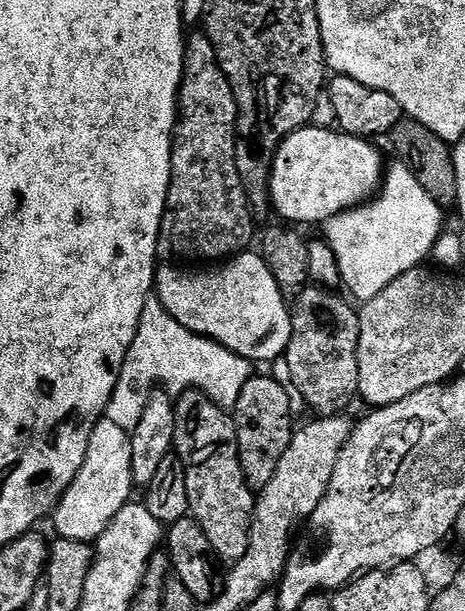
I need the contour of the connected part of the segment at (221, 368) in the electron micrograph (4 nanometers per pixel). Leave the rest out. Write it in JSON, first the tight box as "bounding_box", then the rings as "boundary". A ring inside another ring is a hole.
{"bounding_box":[104,292,254,434],"boundary":[[[152,292],[144,303],[135,339],[125,356],[119,382],[111,394],[111,402],[105,407],[104,419],[115,422],[115,426],[132,434],[135,426],[139,426],[139,418],[143,418],[143,406],[154,385],[159,385],[173,396],[190,390],[202,392],[216,405],[231,410],[239,400],[239,392],[254,372],[252,361],[179,325],[159,302],[156,293]],[[136,352],[141,352],[141,370],[137,368]]]}

